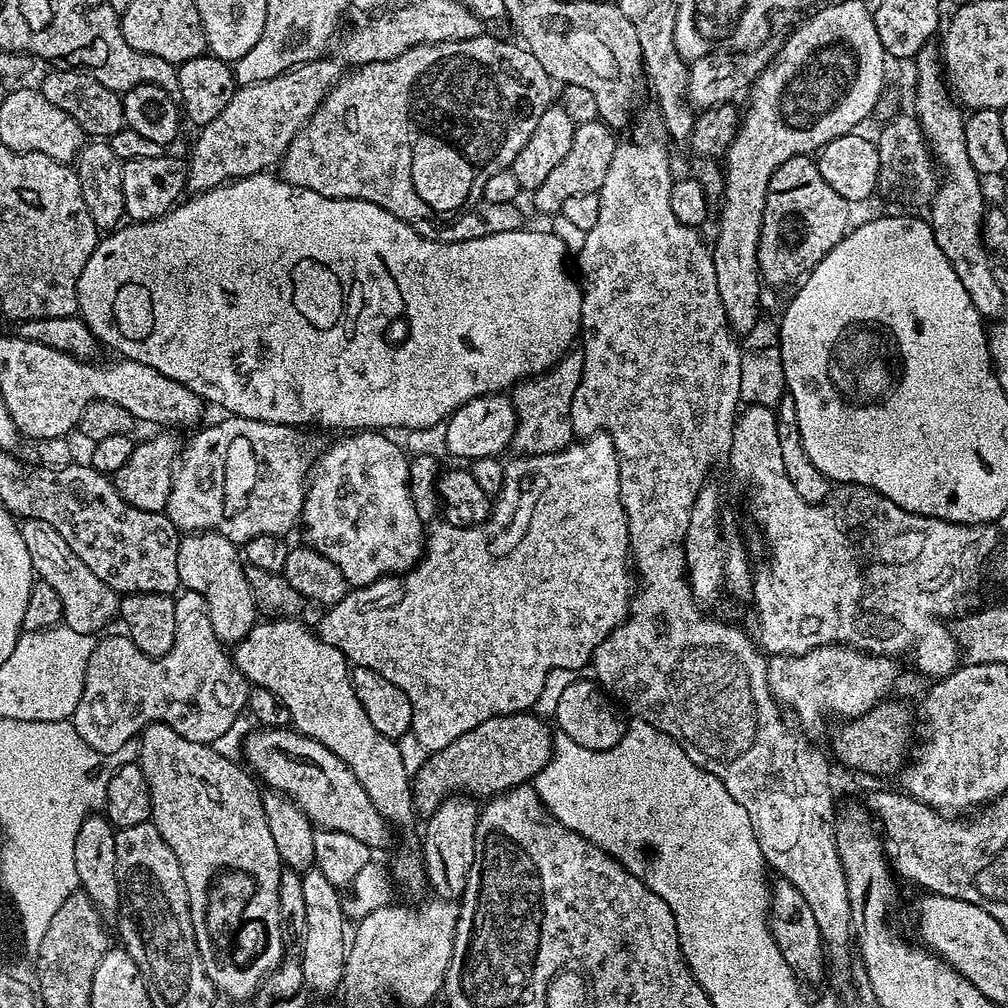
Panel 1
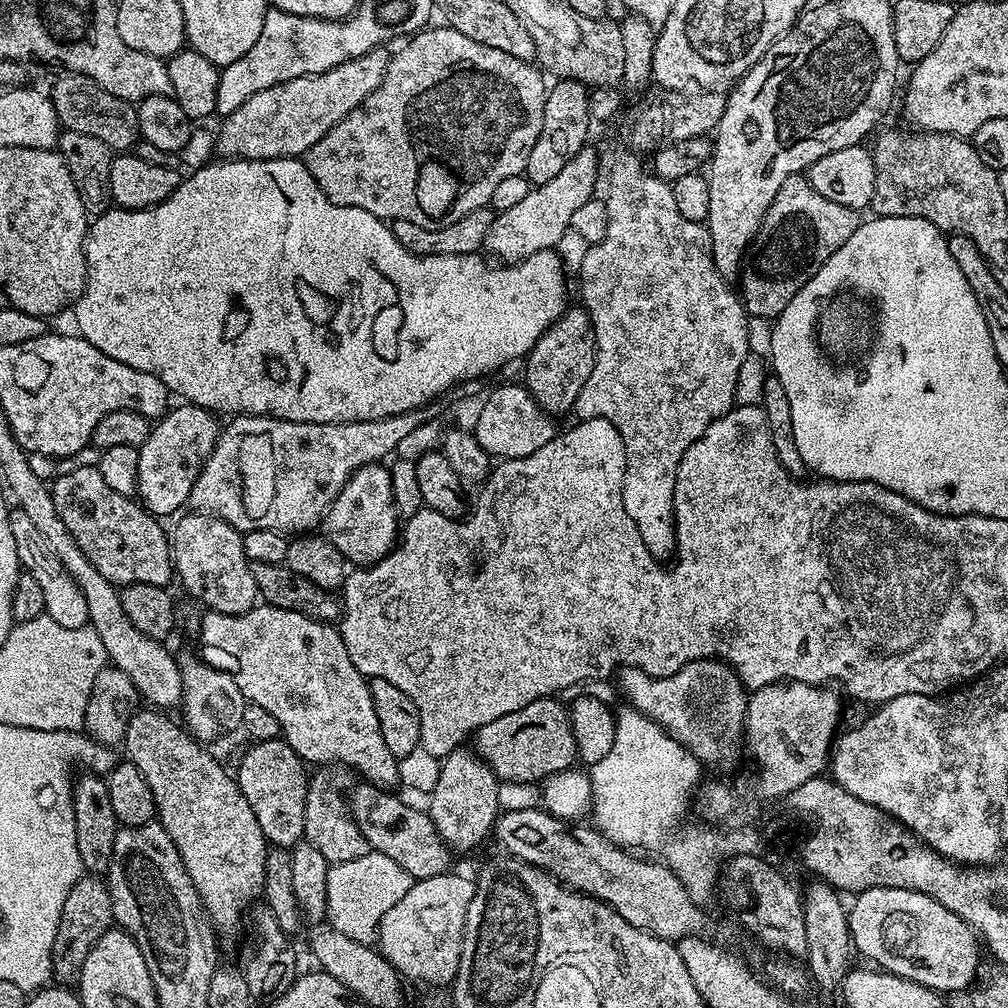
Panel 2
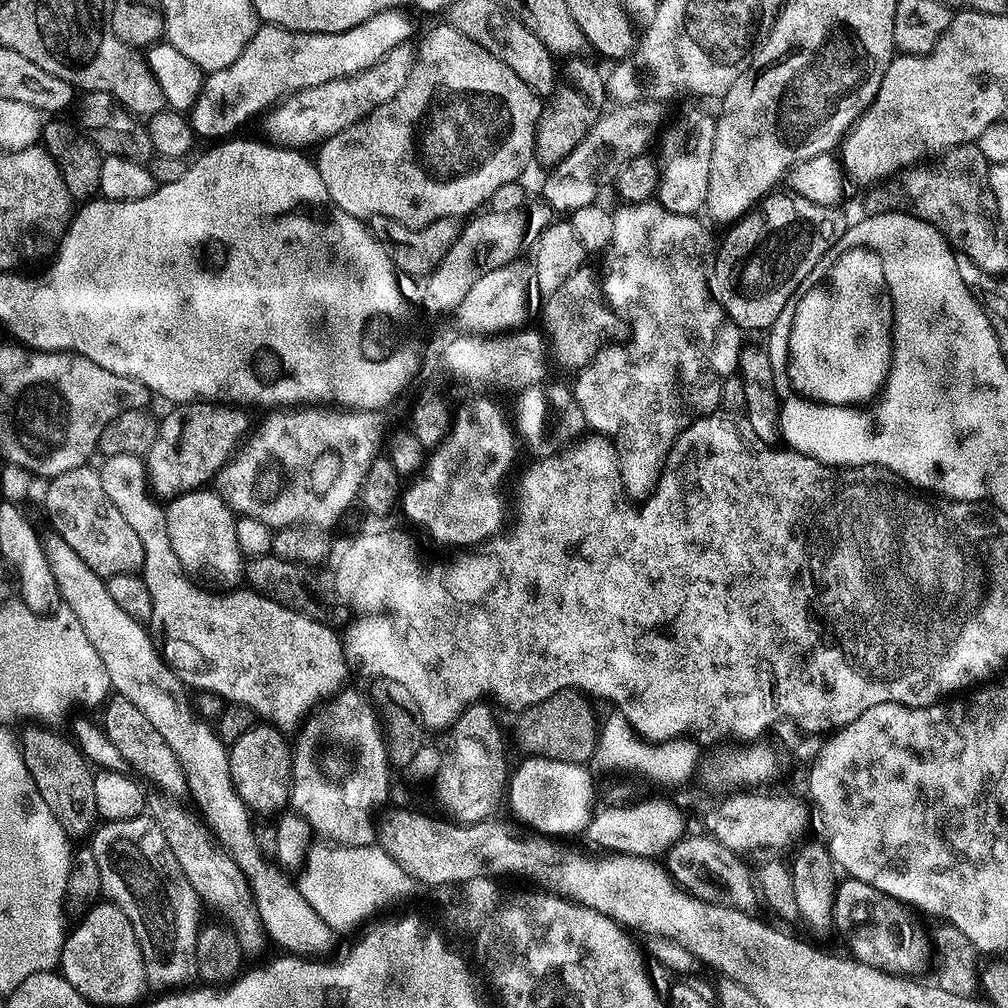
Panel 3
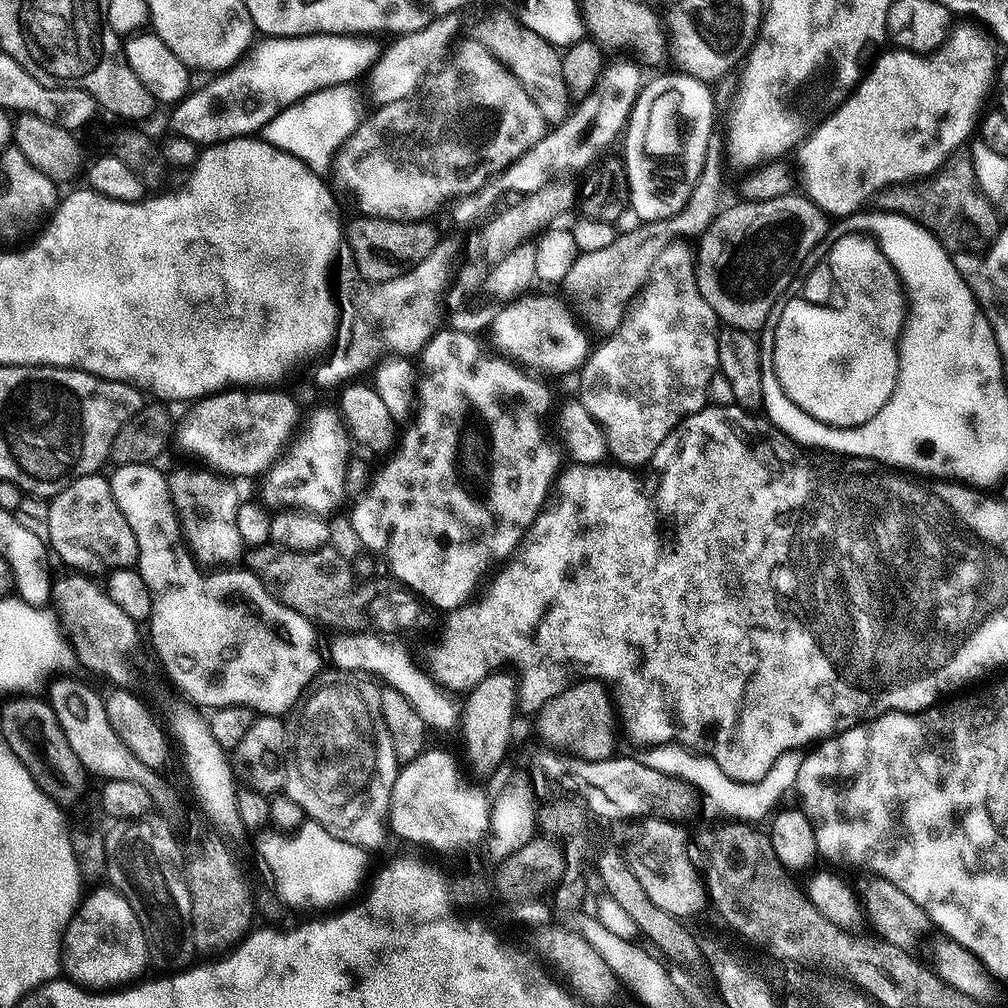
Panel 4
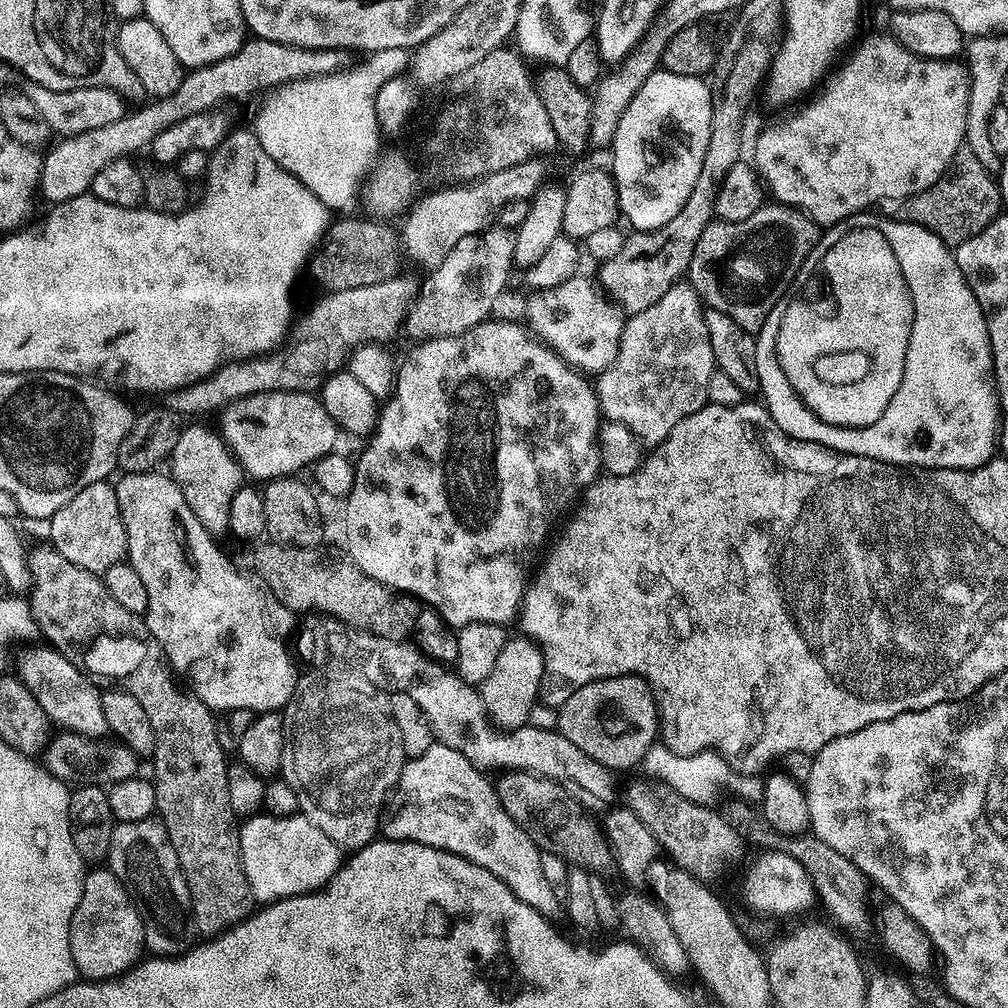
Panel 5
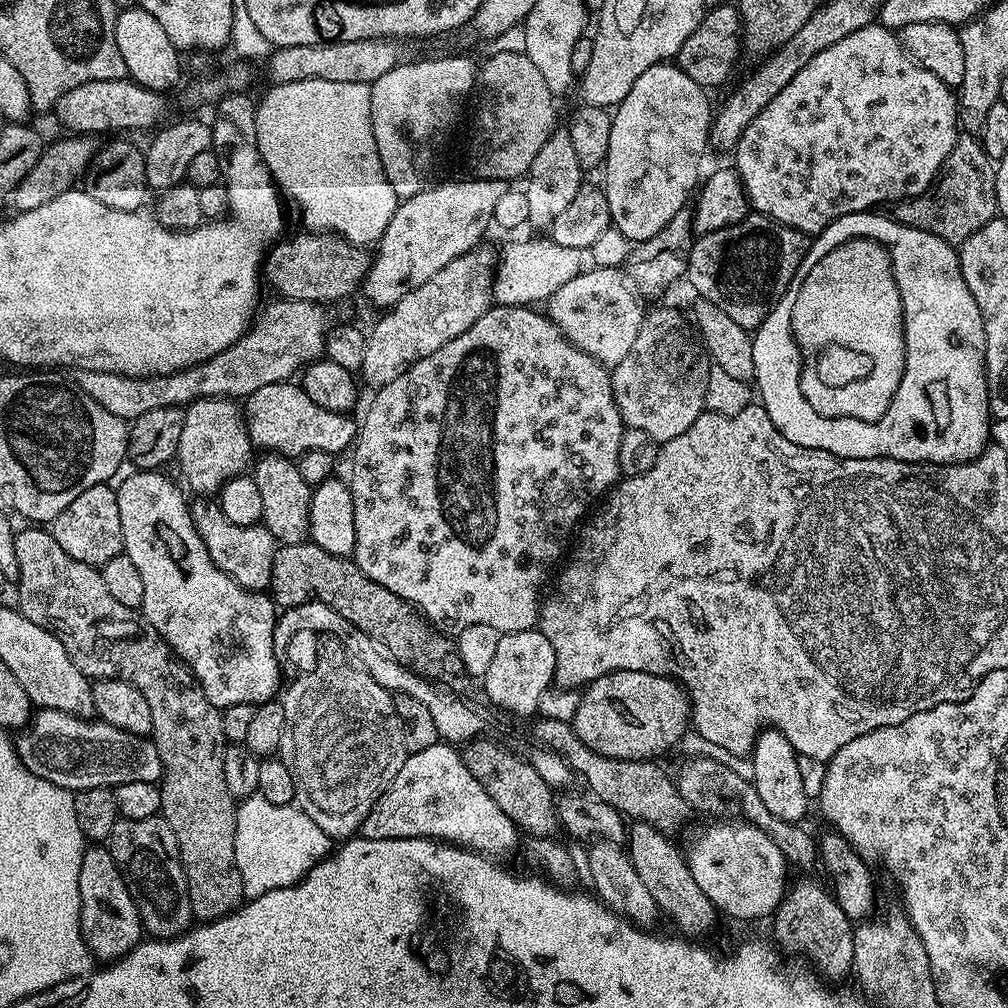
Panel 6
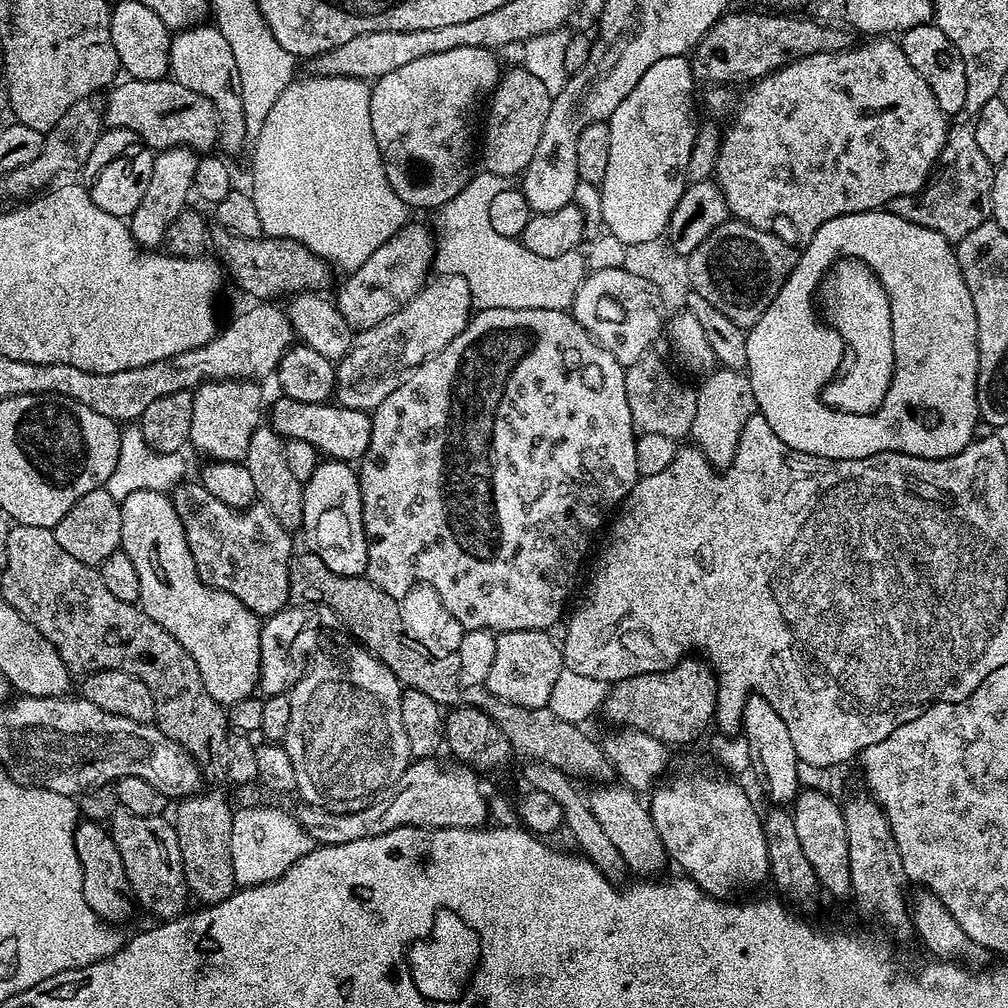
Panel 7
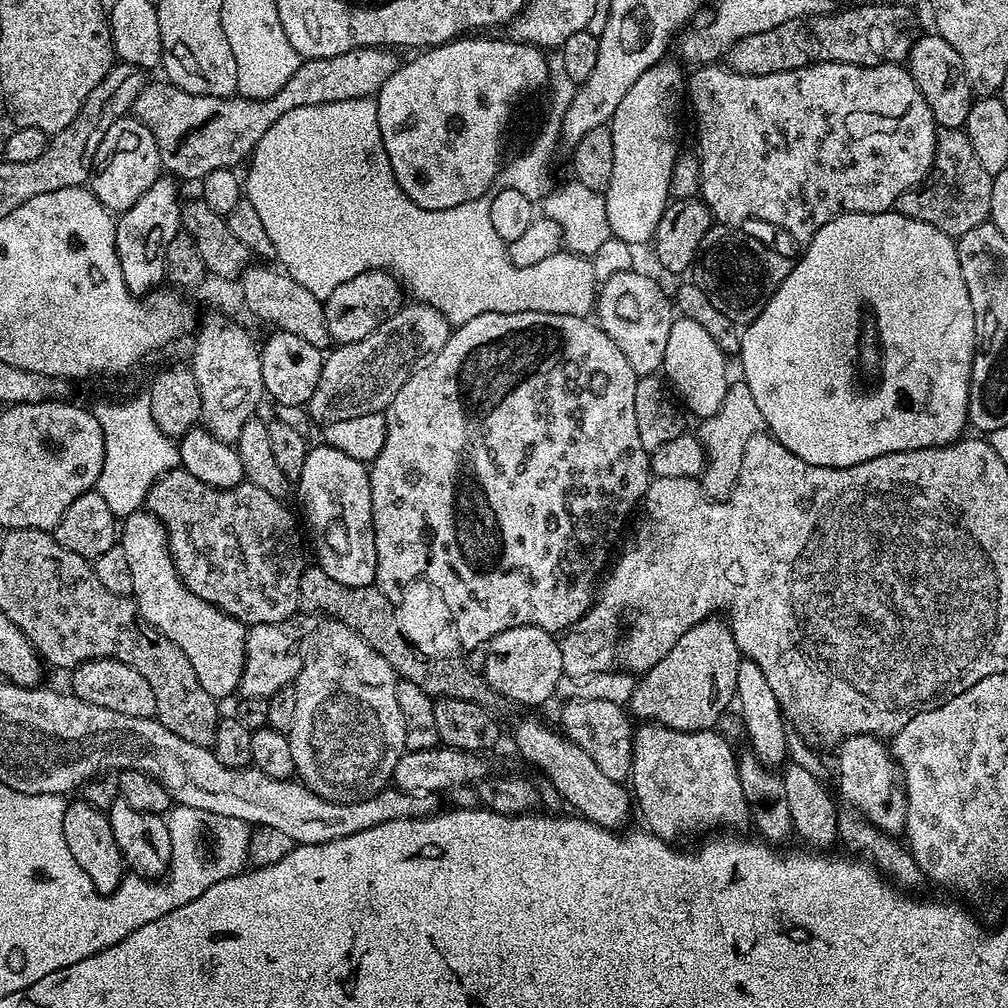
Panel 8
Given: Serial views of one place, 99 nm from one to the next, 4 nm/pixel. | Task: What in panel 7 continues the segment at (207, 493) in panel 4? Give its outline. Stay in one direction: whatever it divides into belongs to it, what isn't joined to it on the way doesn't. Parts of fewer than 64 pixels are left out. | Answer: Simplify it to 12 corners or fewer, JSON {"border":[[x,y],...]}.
{"border":[[210,380],[192,392],[190,444],[243,461],[261,427],[259,383]]}

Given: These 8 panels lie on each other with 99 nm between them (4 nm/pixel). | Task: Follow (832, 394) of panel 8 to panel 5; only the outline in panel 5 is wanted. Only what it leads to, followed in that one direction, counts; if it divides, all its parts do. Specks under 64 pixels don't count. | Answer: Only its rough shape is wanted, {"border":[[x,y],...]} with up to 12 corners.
{"border":[[872,214],[914,306],[906,370],[865,428],[786,382],[763,403],[783,432],[916,470],[981,468],[1002,427],[990,334],[953,249]]}

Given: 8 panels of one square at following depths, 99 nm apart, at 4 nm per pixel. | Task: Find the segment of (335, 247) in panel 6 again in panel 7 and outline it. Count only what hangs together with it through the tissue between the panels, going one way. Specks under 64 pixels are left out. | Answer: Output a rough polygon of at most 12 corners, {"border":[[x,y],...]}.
{"border":[[216,226],[215,259],[256,302],[323,293],[328,261],[296,240]]}

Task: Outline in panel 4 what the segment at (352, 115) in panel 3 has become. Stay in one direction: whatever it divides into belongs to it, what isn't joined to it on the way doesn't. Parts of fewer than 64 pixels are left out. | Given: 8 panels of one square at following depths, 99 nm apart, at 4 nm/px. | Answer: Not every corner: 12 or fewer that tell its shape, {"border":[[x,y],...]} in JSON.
{"border":[[460,18],[397,35],[367,73],[379,106],[416,95]]}

